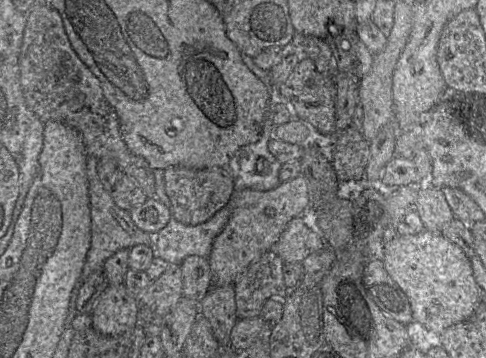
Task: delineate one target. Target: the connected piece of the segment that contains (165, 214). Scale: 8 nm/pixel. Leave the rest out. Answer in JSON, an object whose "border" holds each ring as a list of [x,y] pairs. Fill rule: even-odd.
{"border":[[[156,198],[147,199],[129,212],[135,226],[151,235],[158,233],[172,217],[170,208]]]}

